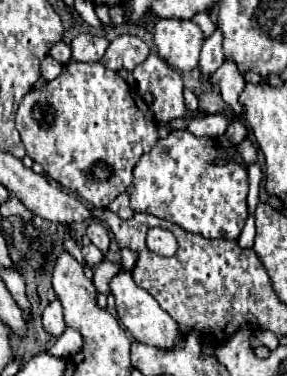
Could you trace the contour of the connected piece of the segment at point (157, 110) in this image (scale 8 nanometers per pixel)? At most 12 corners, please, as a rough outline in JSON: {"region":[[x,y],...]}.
{"region":[[159,55],[135,67],[139,93],[151,91],[157,121],[197,117],[183,103],[183,81]]}

